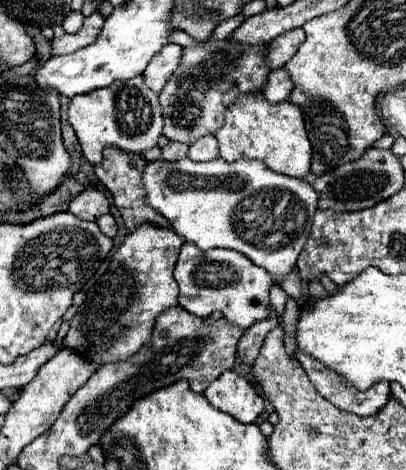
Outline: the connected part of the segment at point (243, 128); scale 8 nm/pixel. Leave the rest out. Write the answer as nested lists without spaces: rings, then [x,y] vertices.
[[[262,93],[242,95],[242,99],[236,99],[236,103],[230,107],[228,121],[216,131],[216,139],[220,143],[222,159],[228,163],[238,159],[258,159],[264,161],[272,171],[296,179],[308,179],[312,173],[312,147],[304,127],[302,111],[290,101],[272,105],[262,97]]]

